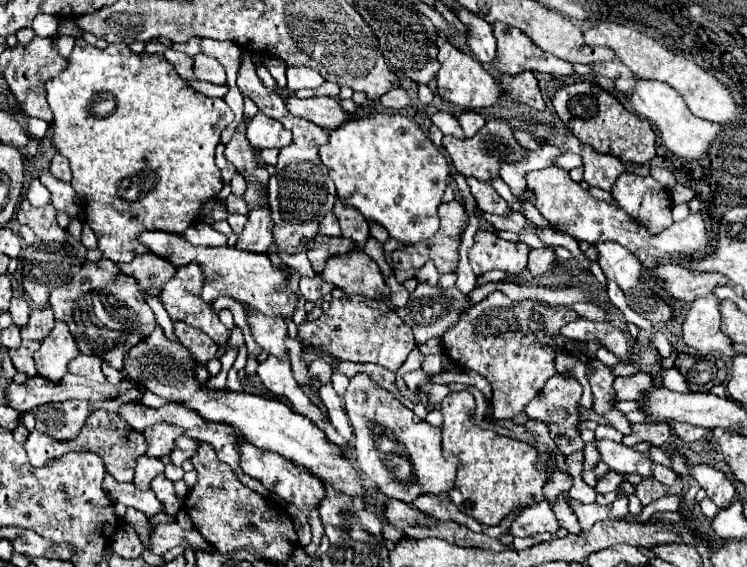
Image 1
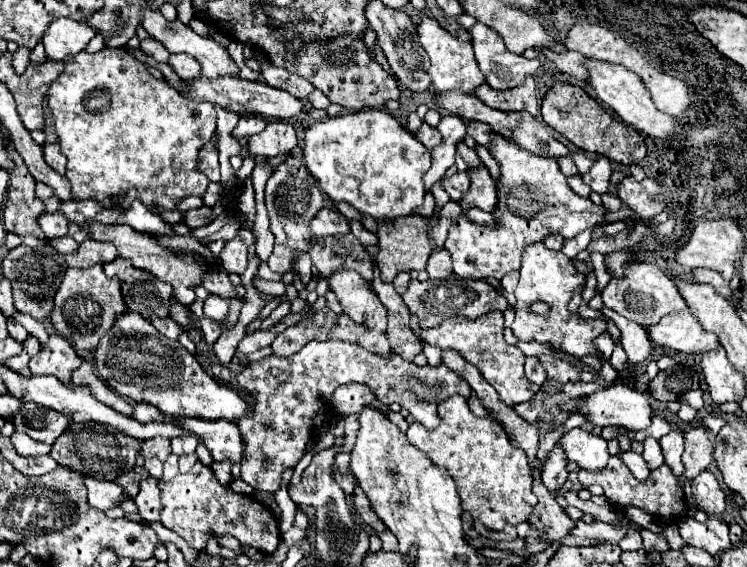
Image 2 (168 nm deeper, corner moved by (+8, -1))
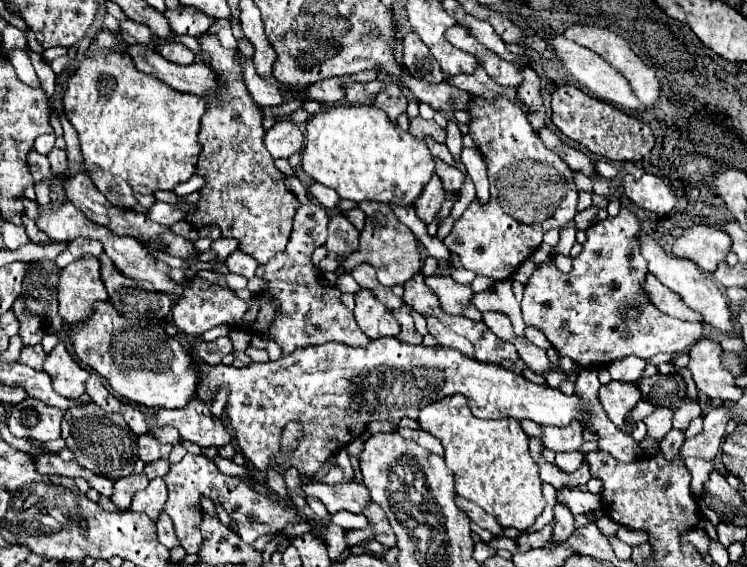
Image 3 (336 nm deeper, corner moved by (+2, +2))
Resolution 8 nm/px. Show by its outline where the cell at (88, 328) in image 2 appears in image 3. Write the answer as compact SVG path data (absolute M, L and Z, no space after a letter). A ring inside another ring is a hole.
M82 258L62 270L58 284L58 302L60 316L68 326L86 322L86 318L94 314L94 302L108 302L98 258Z

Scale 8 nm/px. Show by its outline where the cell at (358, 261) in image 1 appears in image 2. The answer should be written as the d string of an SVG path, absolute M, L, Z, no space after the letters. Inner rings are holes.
M338 271L330 277L330 289L336 293L344 313L368 329L386 331L386 307L372 287L356 271Z

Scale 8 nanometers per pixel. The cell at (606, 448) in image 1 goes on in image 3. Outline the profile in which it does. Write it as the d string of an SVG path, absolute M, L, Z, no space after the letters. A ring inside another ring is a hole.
M572 422L570 426L542 426L542 444L554 452L580 452L584 444L584 426Z

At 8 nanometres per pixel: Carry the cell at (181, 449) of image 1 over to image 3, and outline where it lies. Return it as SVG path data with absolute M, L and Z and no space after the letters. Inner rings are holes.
M142 434L138 436L138 458L148 464L154 462L158 458L168 458L172 446L170 444L160 444L156 438L152 438L150 434Z

